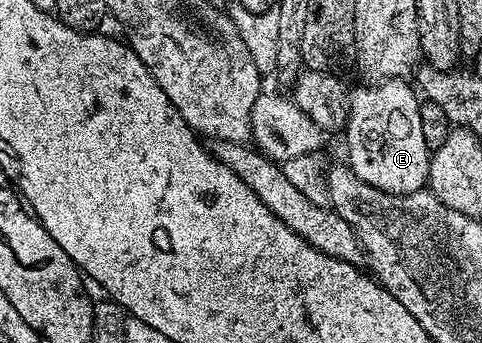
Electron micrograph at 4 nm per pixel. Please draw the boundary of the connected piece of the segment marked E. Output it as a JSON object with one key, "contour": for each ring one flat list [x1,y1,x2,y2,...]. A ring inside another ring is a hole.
{"contour":[[391,78,376,84,365,84,347,98,347,121,343,127,345,142,349,145,347,165,359,176,367,180,371,188,379,188,388,194,410,194,426,189,429,180,429,160,431,151,427,140,423,140,423,127,419,121,421,102,412,85,400,78]]}

